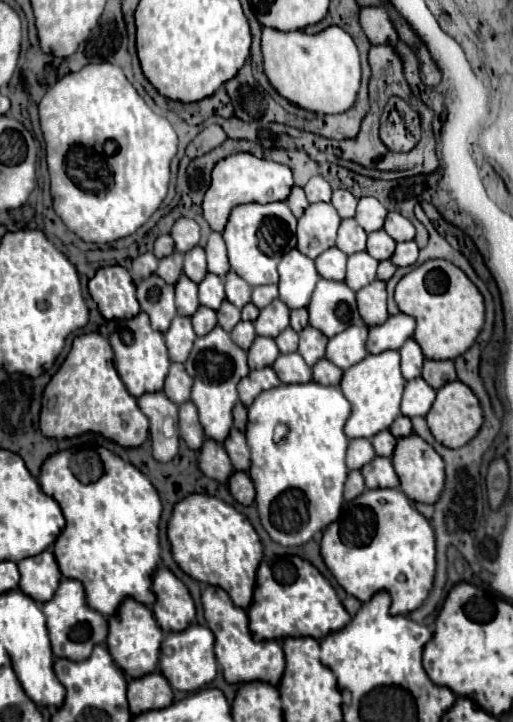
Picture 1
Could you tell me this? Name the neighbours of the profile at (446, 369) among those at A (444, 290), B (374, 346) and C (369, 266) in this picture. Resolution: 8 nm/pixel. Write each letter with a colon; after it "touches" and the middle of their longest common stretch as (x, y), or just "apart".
A: touches (439, 359)
B: apart
C: apart

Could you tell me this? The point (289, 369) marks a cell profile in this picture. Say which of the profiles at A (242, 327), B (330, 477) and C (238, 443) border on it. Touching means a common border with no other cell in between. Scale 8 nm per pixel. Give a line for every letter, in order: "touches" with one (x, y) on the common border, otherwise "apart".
A: apart
B: touches (297, 382)
C: apart

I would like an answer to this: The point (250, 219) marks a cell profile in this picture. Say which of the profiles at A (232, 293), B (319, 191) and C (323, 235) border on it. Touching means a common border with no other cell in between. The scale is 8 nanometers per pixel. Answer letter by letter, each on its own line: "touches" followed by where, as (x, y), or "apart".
A: touches (242, 277)
B: apart
C: touches (295, 232)

